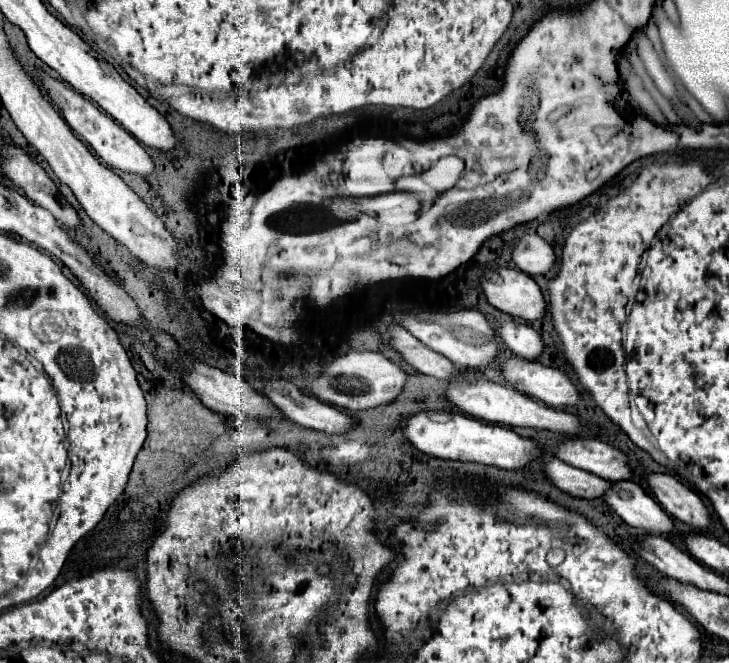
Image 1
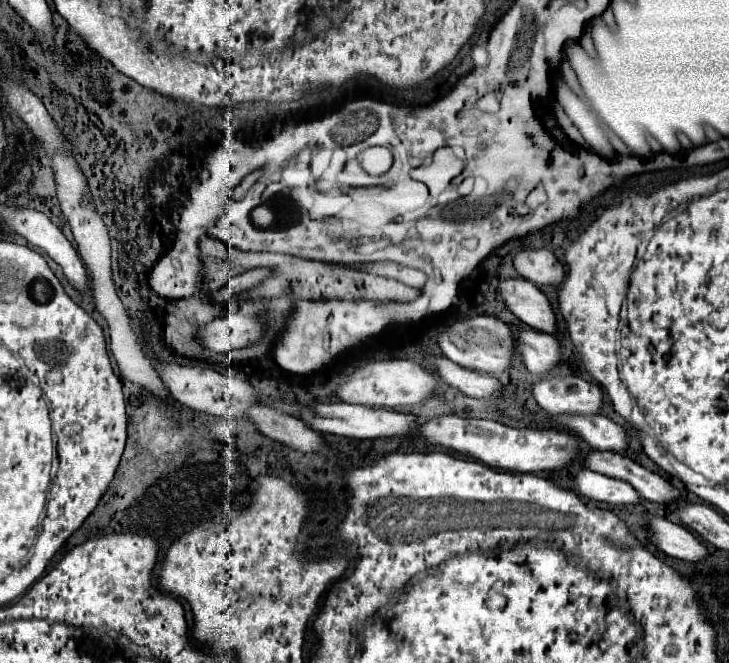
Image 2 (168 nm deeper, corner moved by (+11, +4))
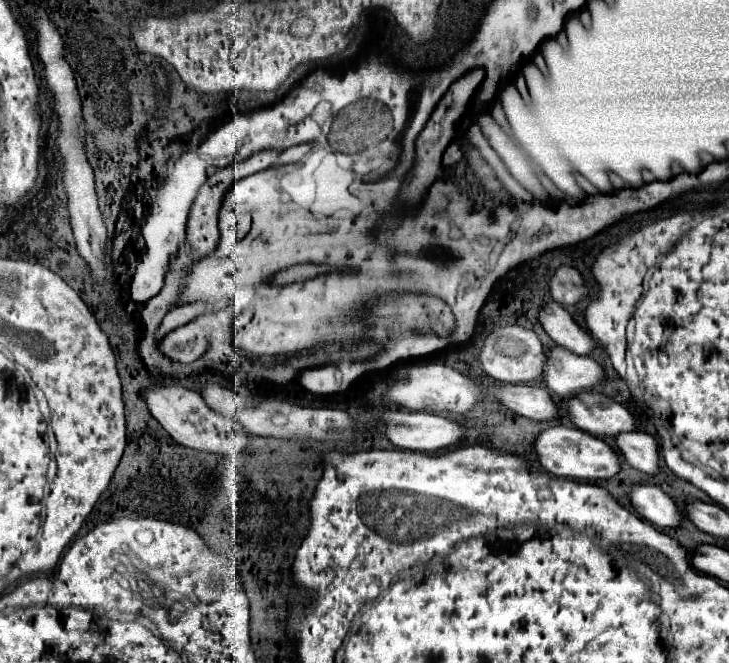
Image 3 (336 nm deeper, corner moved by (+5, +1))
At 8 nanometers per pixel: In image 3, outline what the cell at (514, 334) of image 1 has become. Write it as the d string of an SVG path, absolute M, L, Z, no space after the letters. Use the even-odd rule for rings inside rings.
M555 345L545 363L543 381L547 389L561 397L571 397L585 391L603 379L603 369L587 355L571 353L569 349Z

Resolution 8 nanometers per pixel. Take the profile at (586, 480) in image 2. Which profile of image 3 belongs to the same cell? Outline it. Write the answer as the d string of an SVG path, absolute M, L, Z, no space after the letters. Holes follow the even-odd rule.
M633 485L629 489L629 503L633 509L653 525L665 529L665 527L679 527L681 513L675 505L675 501L665 495L655 485Z

